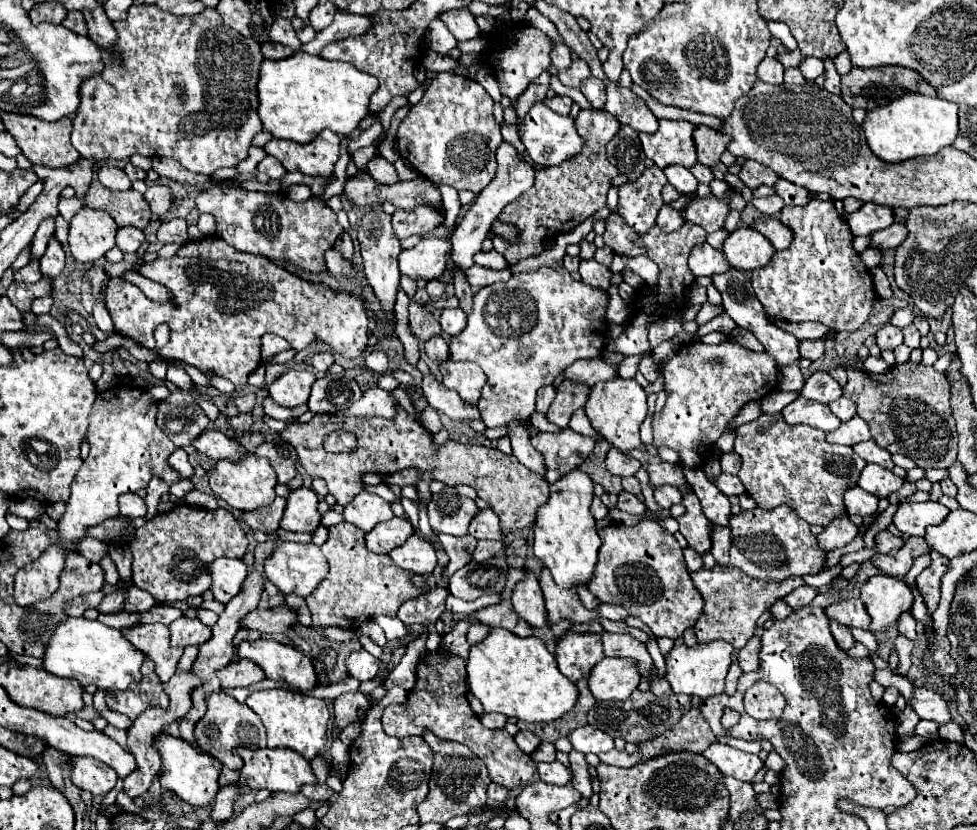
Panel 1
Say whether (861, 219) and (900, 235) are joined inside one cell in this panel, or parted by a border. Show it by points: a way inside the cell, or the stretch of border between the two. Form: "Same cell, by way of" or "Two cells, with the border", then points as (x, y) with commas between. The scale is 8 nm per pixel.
Two cells, with the border (870, 235), (874, 232), (877, 232), (878, 230), (888, 228), (888, 226), (891, 226), (895, 222)

